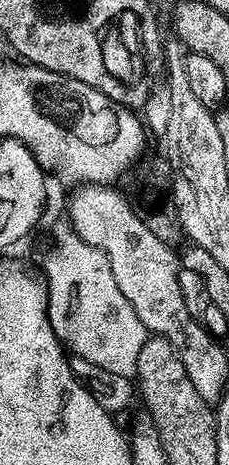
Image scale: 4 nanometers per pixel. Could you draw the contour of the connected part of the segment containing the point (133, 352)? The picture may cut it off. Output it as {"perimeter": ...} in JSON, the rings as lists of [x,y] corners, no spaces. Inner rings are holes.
{"perimeter":[[[64,229],[58,232],[57,243],[45,258],[43,273],[51,328],[72,357],[81,357],[104,371],[132,379],[147,337],[145,325],[135,316],[127,296],[119,292],[103,251],[84,242],[72,229]]]}

